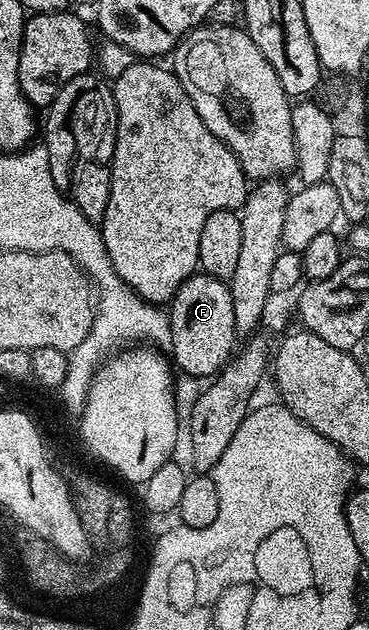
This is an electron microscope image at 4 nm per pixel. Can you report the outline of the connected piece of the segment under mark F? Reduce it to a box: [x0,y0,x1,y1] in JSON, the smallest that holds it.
[167,272,238,379]

